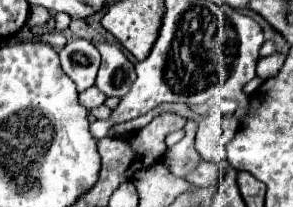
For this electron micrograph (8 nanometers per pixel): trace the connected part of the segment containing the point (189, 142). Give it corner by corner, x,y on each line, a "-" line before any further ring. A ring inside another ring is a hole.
187,119
185,125
184,138
178,144
168,149
168,168
178,174
178,176
186,176
188,172
192,172
196,168
196,164
200,162
200,154
196,152
195,135
197,124
191,119

